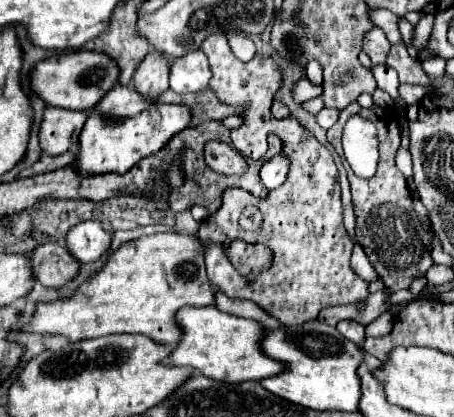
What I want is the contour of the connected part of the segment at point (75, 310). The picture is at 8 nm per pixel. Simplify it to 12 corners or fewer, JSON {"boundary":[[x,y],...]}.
{"boundary":[[121,244],[23,332],[177,344],[175,312],[209,306],[203,244]]}

